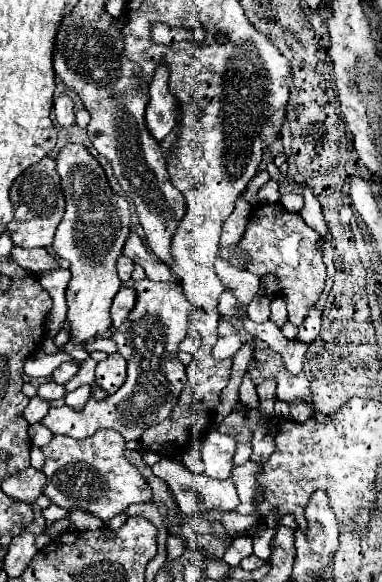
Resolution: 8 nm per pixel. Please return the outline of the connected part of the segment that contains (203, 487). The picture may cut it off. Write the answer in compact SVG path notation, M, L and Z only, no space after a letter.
M162 458L158 463L151 467L152 472L157 477L163 479L171 493L174 500L178 500L178 508L186 514L186 516L198 516L208 512L210 508L222 508L222 510L234 510L238 506L238 494L234 488L232 478L228 480L206 480L206 476L198 476L192 474L184 464L178 464L172 459Z

